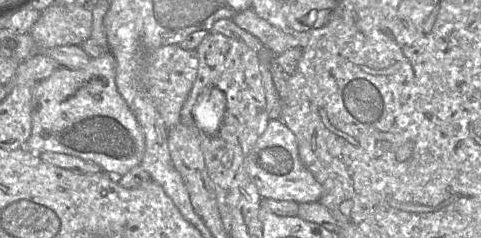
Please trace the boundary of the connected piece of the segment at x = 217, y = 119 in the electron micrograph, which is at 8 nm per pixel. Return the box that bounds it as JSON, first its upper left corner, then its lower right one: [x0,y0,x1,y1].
[192,87,226,136]

